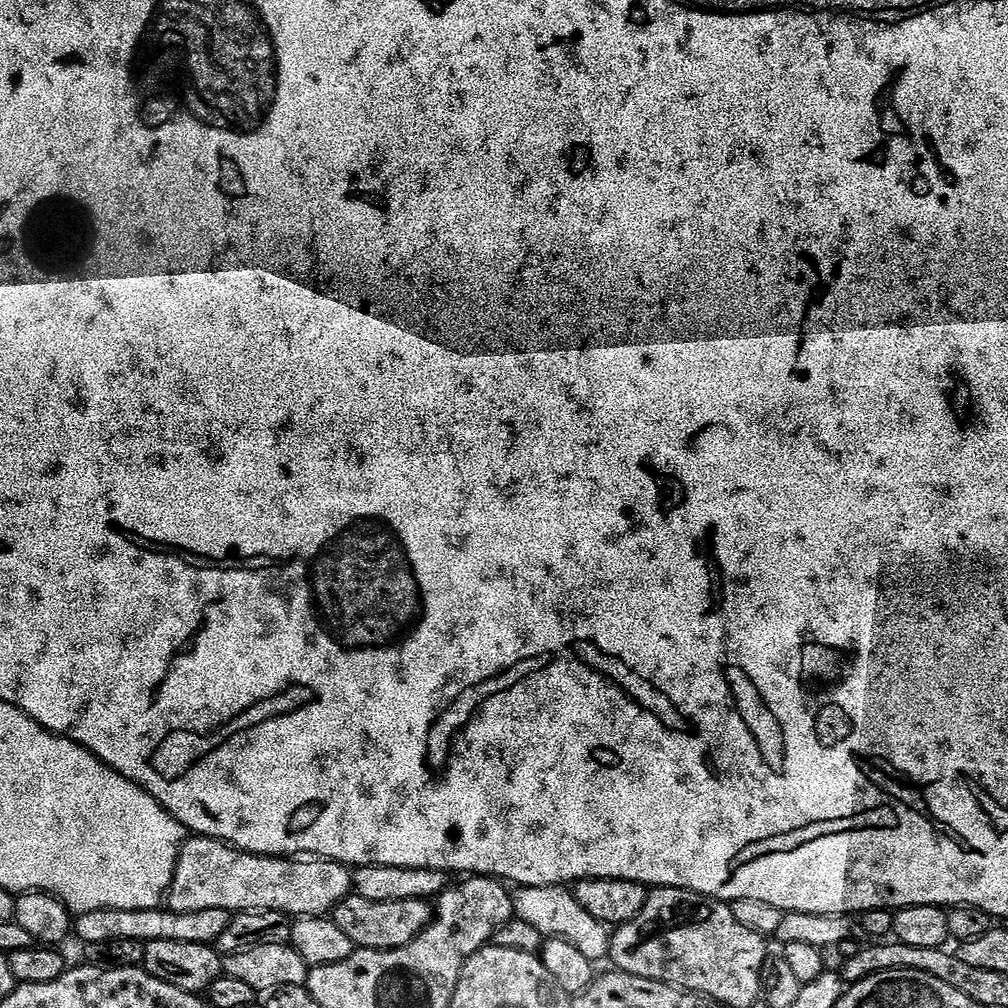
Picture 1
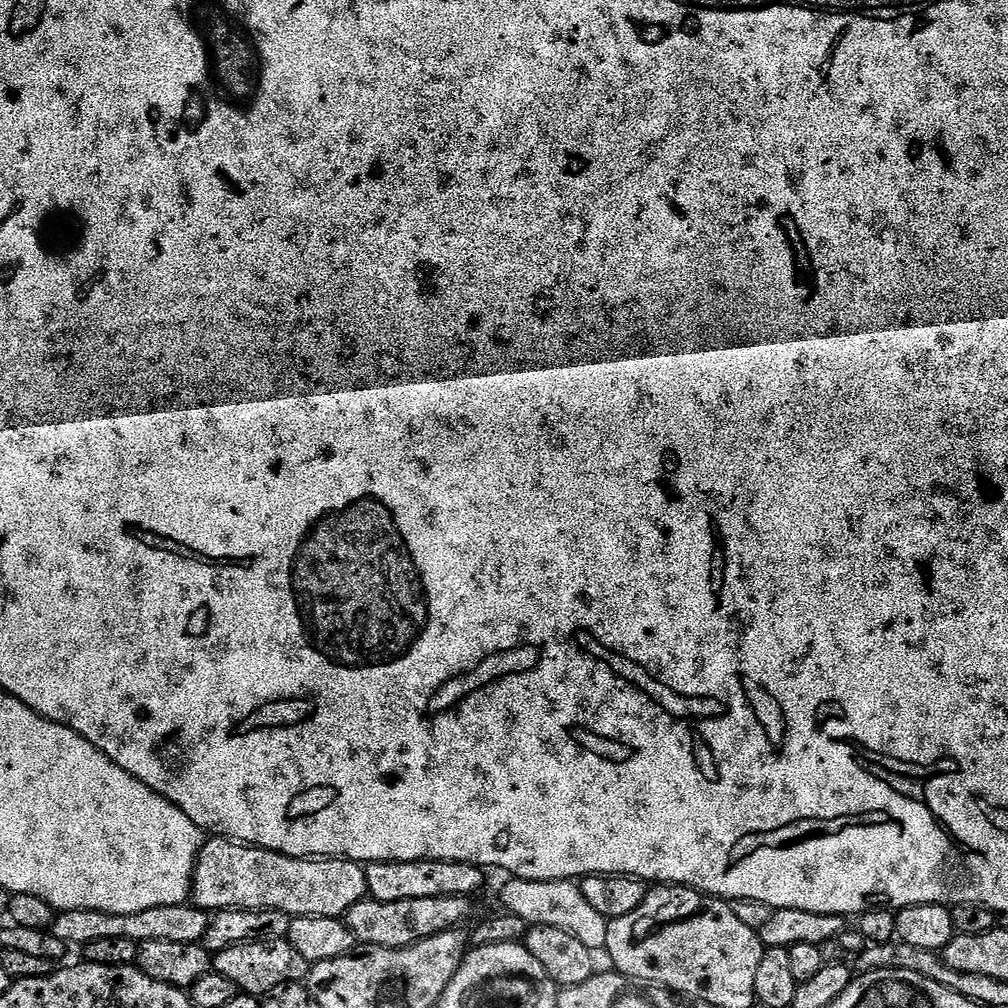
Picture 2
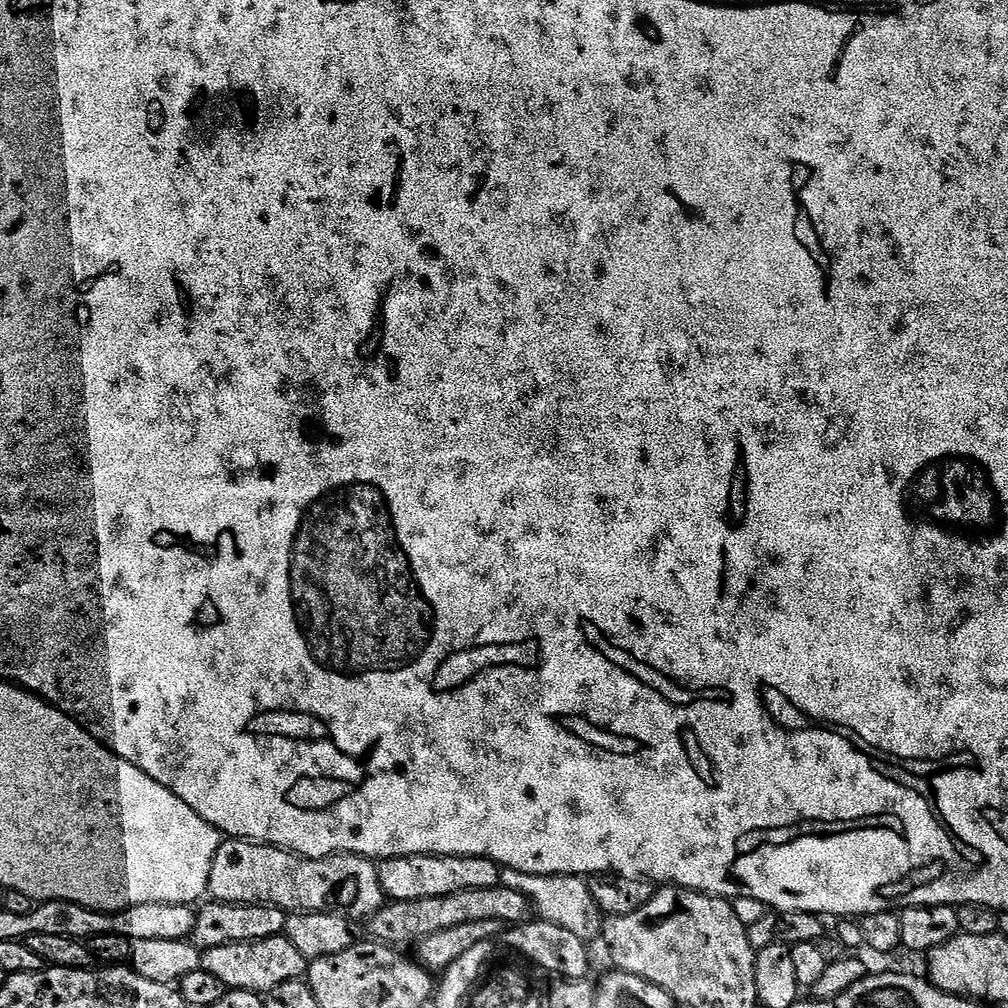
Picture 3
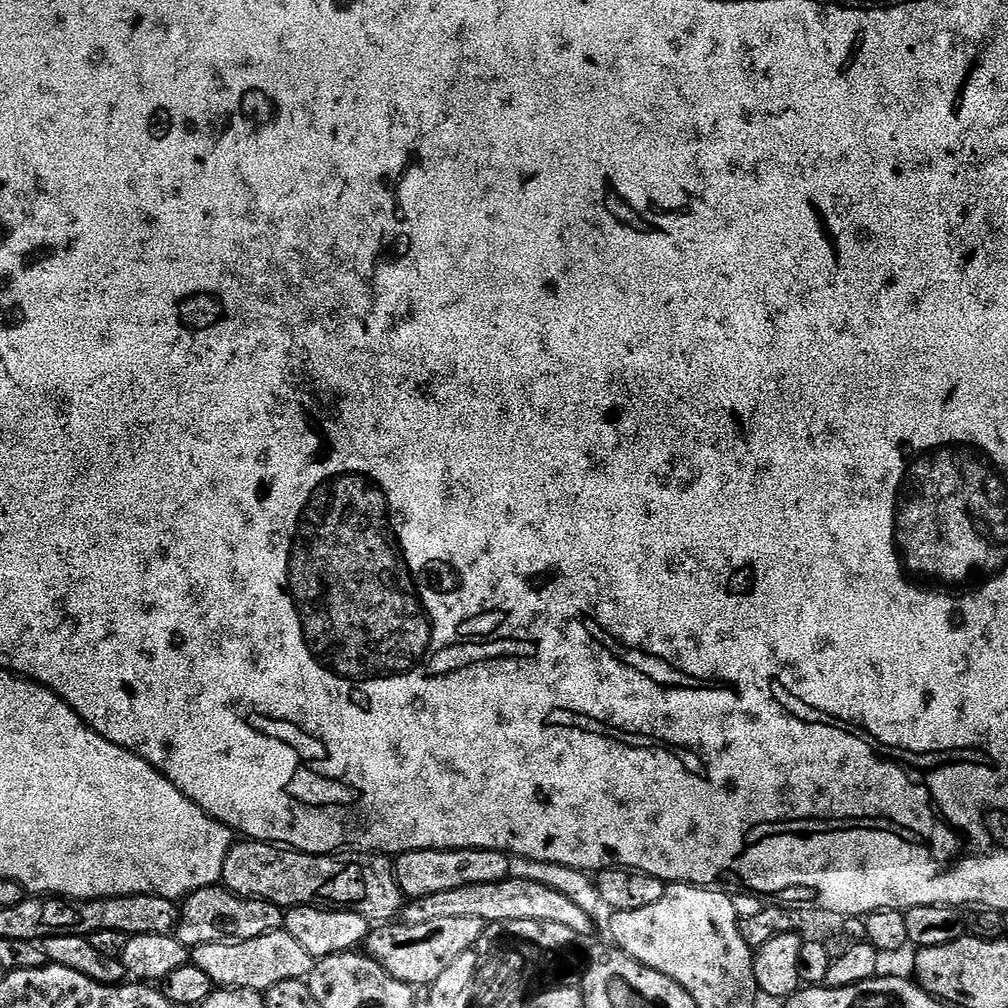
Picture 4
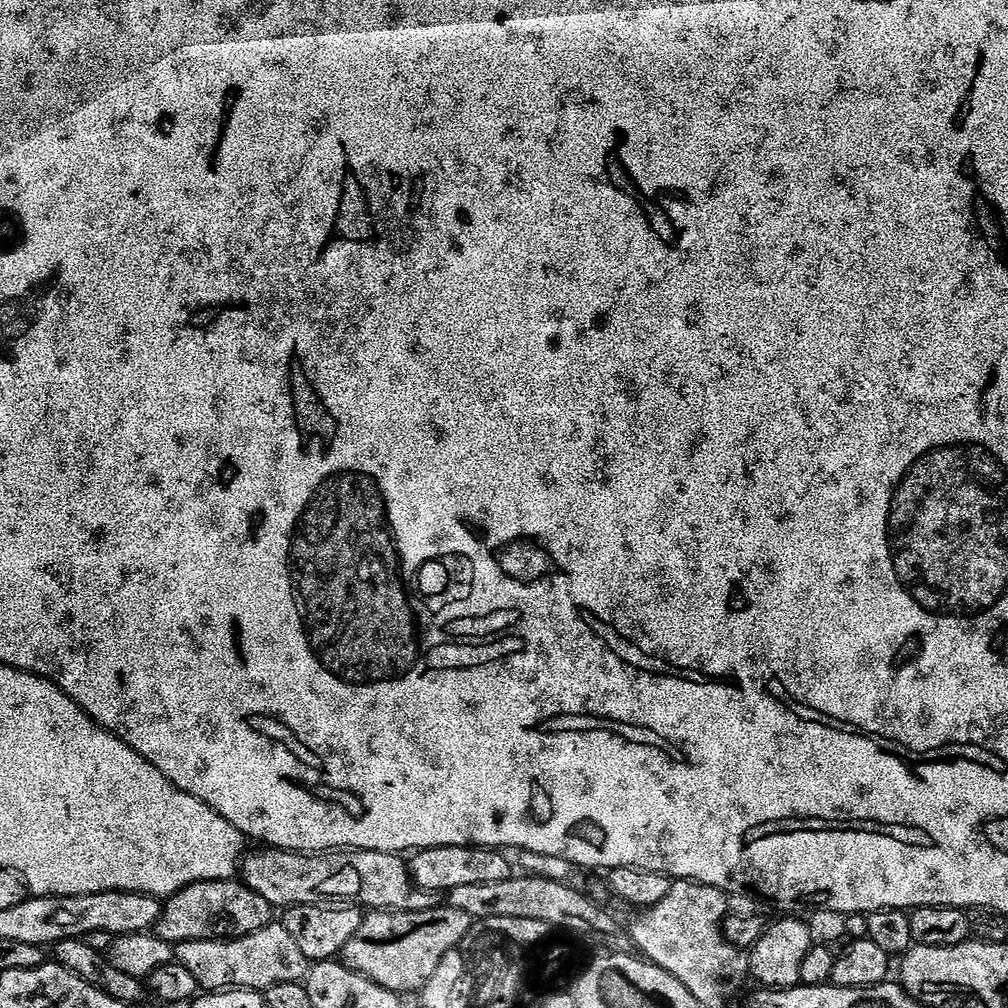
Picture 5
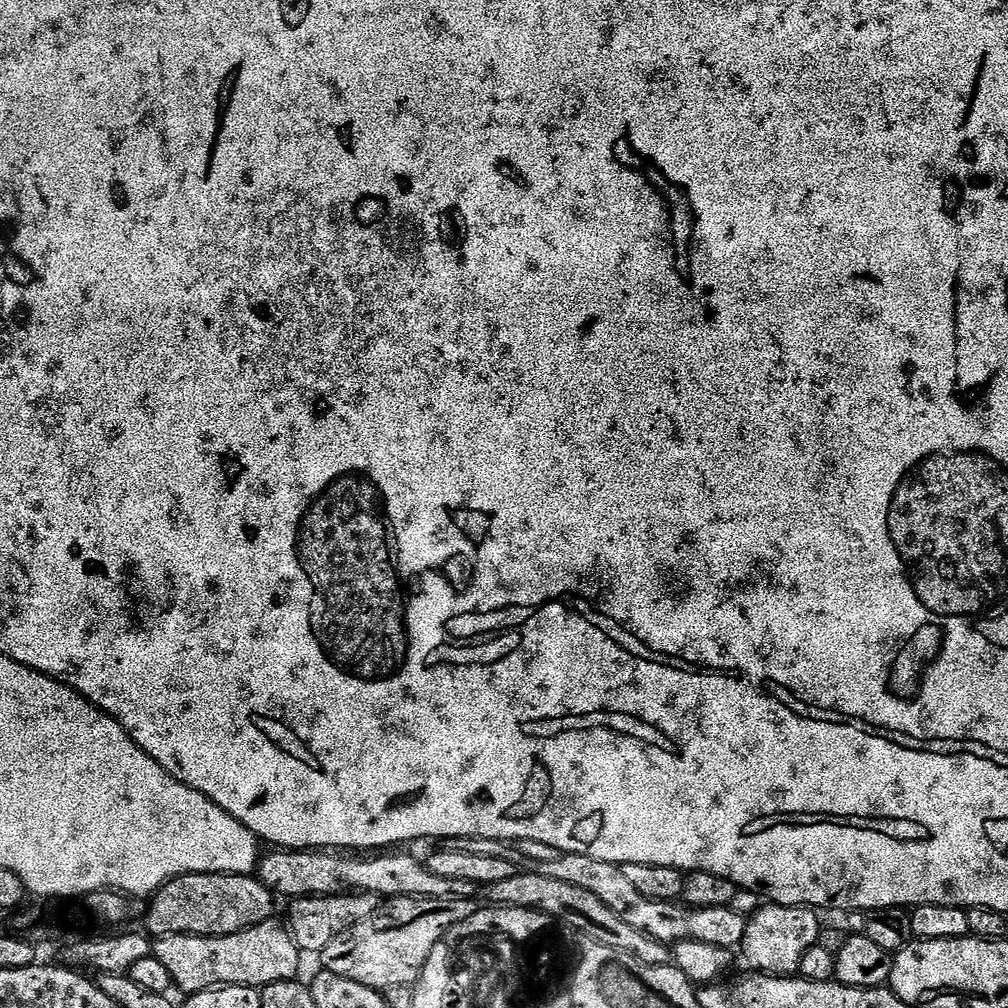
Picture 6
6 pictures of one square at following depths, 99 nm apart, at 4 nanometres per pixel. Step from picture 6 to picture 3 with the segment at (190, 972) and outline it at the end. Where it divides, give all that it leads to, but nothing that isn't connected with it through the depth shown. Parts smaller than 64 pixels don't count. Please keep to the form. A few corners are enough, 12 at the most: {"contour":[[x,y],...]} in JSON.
{"contour":[[287,936],[214,946],[200,966],[230,990],[263,994],[309,961]]}

